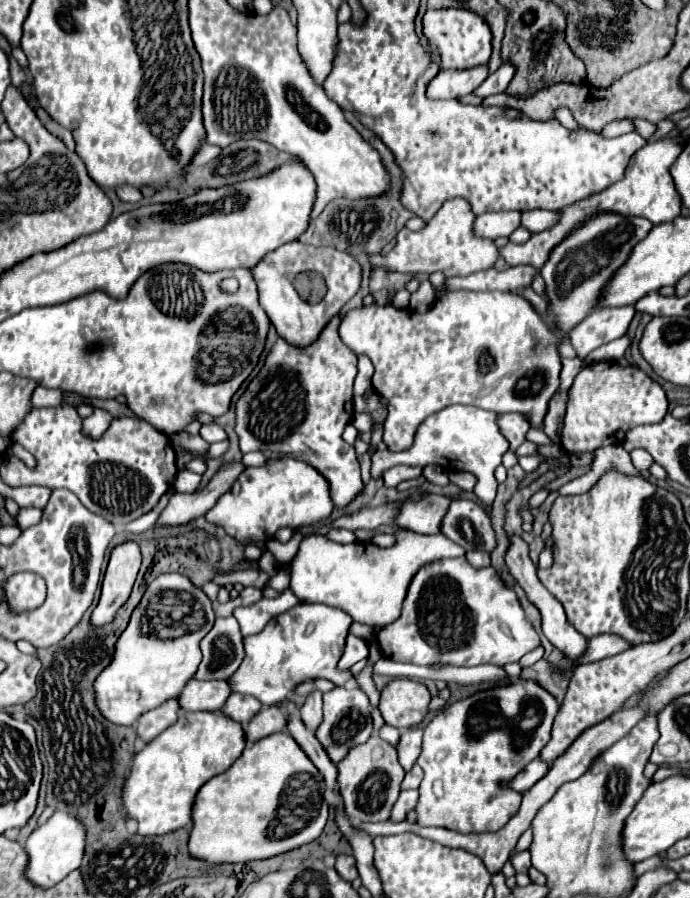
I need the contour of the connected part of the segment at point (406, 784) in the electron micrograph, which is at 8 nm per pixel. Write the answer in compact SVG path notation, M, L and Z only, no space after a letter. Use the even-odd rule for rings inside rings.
M416 764L416 766L406 774L406 778L404 778L404 782L402 782L402 790L418 788L420 782L422 782L422 776L424 776L424 772L422 772L422 768Z

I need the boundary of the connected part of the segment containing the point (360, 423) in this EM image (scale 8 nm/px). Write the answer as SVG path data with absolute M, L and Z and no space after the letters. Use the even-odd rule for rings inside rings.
M364 412L364 414L354 414L352 424L358 428L360 436L364 436L364 434L370 436L370 432L372 432L372 416L368 416L368 412Z

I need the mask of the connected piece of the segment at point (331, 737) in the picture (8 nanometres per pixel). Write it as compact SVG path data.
M334 688L324 694L324 720L318 726L316 738L328 752L332 762L340 762L350 748L364 744L372 734L372 716L370 716L370 700L360 688Z

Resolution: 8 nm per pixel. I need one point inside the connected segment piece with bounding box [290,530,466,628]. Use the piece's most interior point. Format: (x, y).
(369, 583)

